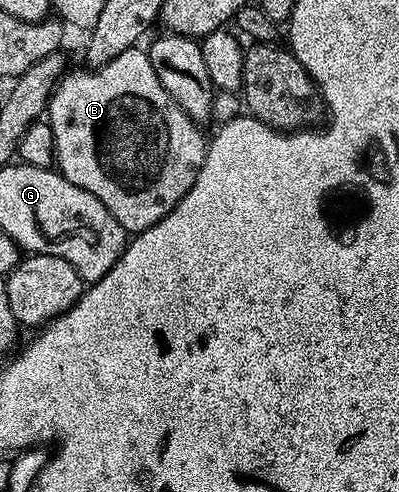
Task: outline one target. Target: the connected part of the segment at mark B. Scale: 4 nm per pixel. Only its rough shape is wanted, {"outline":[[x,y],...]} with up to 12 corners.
{"outline":[[142,47],[68,71],[53,160],[128,233],[205,162]]}

